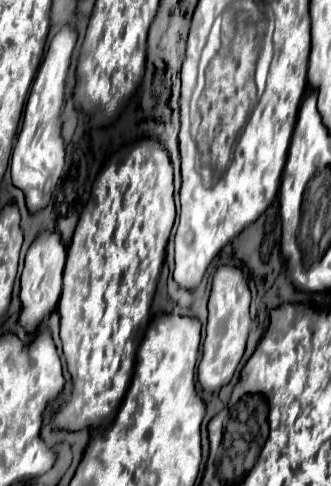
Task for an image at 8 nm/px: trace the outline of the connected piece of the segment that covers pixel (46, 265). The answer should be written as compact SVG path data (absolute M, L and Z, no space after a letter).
M43 232L37 236L37 240L31 244L27 258L25 258L25 268L21 274L21 316L19 322L25 328L27 334L35 334L41 322L57 308L59 296L62 292L63 266L65 266L65 246L59 238L57 232Z

